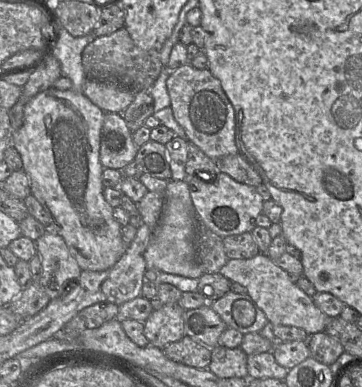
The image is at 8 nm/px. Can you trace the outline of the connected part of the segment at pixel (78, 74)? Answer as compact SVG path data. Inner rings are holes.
M59 24L59 38L53 49L53 55L60 63L62 76L71 80L73 89L76 91L82 92L87 81L82 65L82 52L96 38L97 36L93 33L73 37Z

